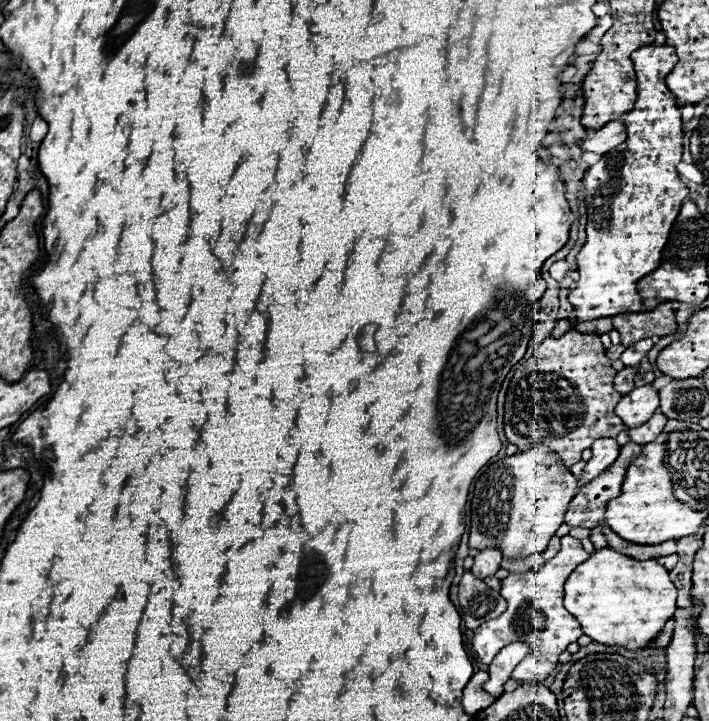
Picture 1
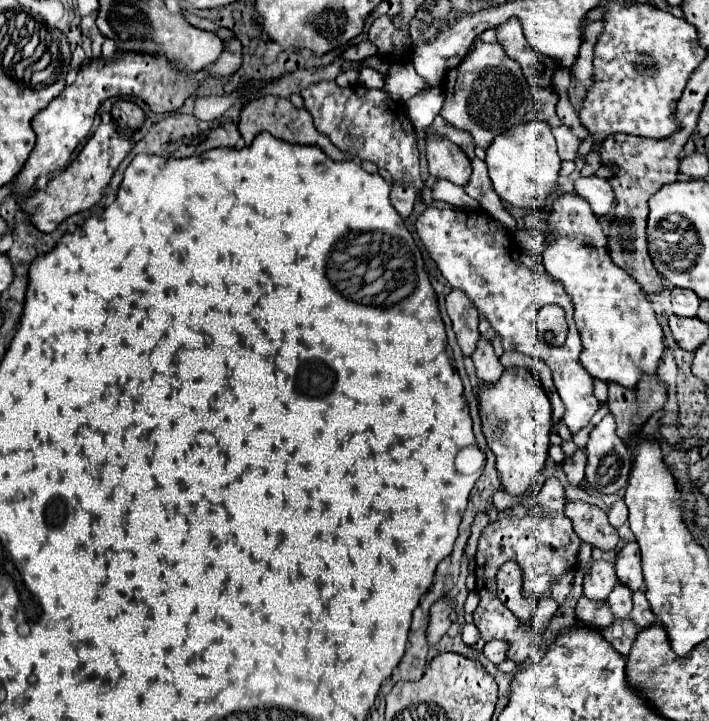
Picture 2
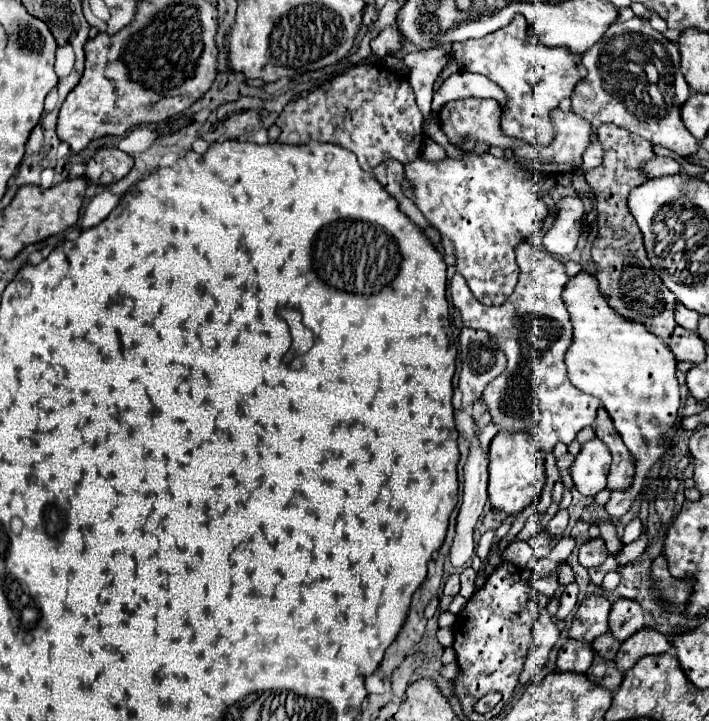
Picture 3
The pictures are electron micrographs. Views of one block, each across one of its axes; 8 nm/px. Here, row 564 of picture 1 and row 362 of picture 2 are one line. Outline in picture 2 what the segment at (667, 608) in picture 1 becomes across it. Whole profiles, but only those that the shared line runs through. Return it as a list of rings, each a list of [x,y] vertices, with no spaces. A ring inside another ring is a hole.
[[[566,194],[554,202],[554,210],[550,212],[548,230],[546,230],[546,252],[544,252],[544,266],[550,276],[562,280],[566,292],[572,296],[574,302],[574,320],[582,338],[582,352],[580,364],[582,368],[596,380],[602,382],[616,382],[624,388],[636,388],[642,374],[656,374],[662,356],[664,356],[664,334],[652,312],[652,304],[640,286],[616,264],[606,252],[606,236],[602,234],[598,218],[592,214],[588,204],[574,194]]]

